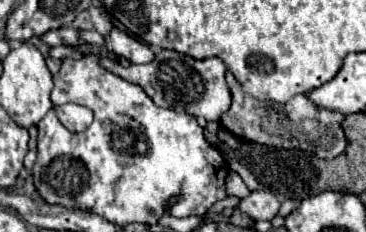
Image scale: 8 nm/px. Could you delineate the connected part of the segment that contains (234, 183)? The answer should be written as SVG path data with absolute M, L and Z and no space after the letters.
M236 172L228 174L226 178L226 190L228 195L238 196L238 198L246 198L250 194L250 190L244 184L244 180Z

